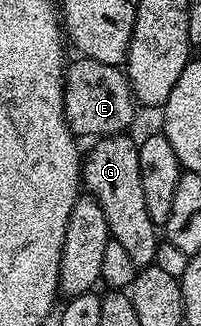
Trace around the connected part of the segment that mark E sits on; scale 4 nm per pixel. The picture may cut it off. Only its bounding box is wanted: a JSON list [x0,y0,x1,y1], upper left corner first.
[66,56,136,139]

